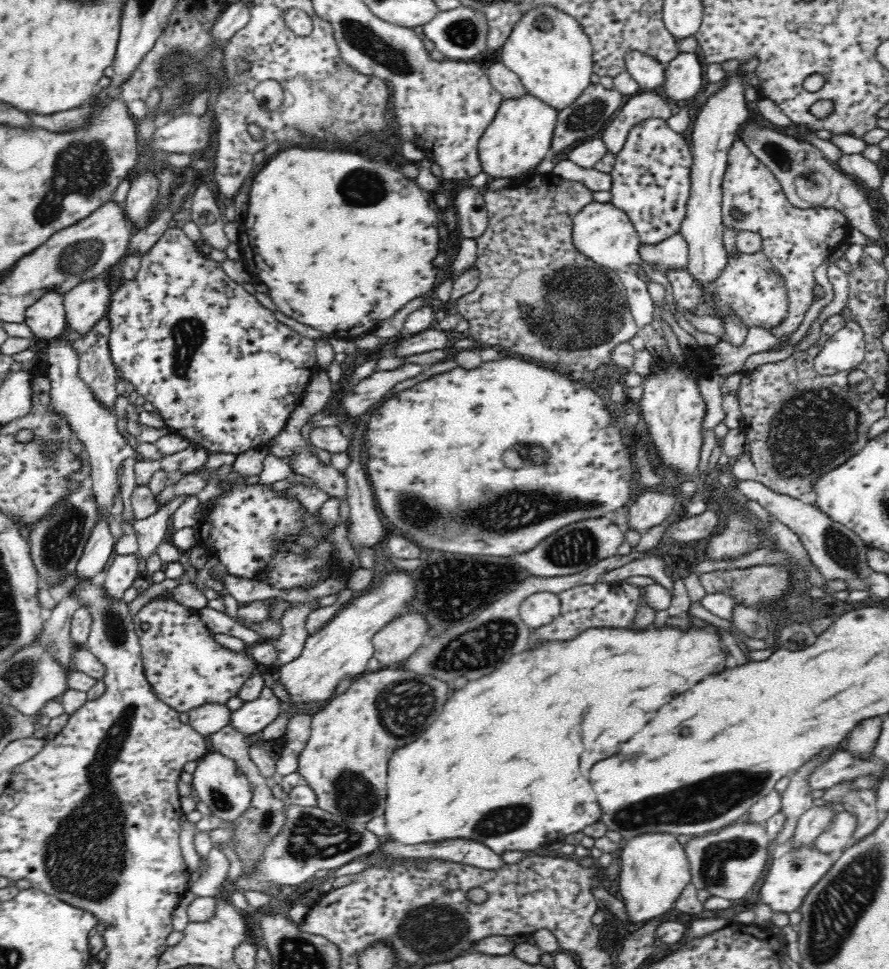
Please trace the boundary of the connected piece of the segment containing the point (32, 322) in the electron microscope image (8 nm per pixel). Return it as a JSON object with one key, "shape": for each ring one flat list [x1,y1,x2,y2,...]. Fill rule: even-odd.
{"shape":[[50,291,40,297,25,312,26,326,30,327,32,338,47,343,60,338,67,330,63,296]]}

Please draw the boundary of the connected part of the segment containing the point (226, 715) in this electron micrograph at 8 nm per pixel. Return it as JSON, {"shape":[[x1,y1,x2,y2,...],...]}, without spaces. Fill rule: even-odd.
{"shape":[[203,704,188,712,188,724,205,738,215,735,231,722,231,711,227,705]]}

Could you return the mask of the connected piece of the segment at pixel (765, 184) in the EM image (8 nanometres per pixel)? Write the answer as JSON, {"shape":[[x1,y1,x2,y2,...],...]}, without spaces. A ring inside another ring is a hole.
{"shape":[[740,140,732,145,728,155,726,174,722,184,721,217,723,224,735,232,750,231,760,233,763,240,763,253,783,276,788,291,788,310,784,320,774,326,766,326,766,331,778,339,789,338,804,320,804,315,816,300,817,289,814,271,842,244,850,244,848,234,852,230,844,213,834,208,798,208,787,199,781,184,774,173,752,154],[737,208,745,217,734,221,730,212]]}

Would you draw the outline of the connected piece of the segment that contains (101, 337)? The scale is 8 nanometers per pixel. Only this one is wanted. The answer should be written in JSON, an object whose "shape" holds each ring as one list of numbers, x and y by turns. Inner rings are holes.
{"shape":[[104,317,86,336,71,345,78,355,78,376,92,389,94,396,109,408,113,408,118,396,116,383,122,380,117,366,111,360,111,332,110,322]]}

